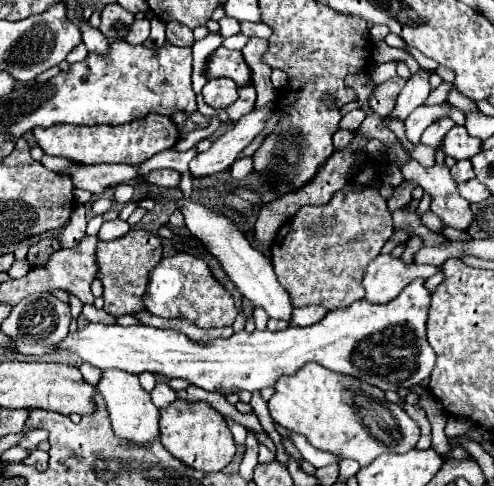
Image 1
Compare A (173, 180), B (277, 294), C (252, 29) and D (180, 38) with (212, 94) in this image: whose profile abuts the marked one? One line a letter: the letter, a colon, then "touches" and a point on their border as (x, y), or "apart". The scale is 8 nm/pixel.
A: apart
B: apart
C: apart
D: apart

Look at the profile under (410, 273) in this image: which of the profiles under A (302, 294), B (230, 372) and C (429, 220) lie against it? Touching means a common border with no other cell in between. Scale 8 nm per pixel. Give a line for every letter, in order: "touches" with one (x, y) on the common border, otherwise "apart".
A: touches (364, 274)
B: touches (396, 296)
C: apart

